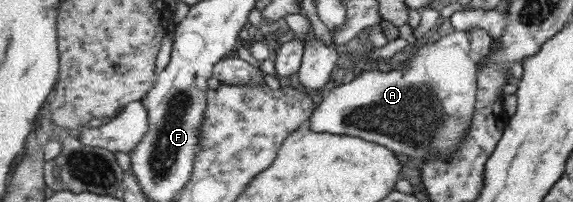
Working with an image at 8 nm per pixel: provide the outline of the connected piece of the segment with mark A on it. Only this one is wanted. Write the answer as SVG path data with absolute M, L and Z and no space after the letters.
M468 30L454 31L437 43L415 50L408 69L400 68L388 73L366 71L349 83L334 87L322 96L305 126L316 133L358 137L416 159L428 159L430 155L444 159L463 141L464 129L470 127L470 117L474 113L478 60L470 50L470 37Z

